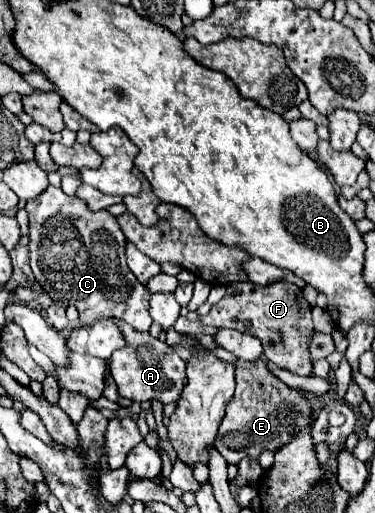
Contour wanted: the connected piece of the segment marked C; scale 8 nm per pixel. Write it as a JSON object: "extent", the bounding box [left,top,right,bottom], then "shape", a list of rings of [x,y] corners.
{"extent":[26,187,152,331],"shape":[[[48,187],[36,199],[30,199],[26,209],[30,213],[30,265],[38,285],[56,301],[66,301],[80,311],[80,323],[88,325],[108,317],[120,317],[138,331],[148,331],[152,317],[148,315],[150,291],[134,279],[126,265],[126,237],[120,231],[116,217],[108,211],[92,213],[78,197],[68,197],[60,187]]]}

